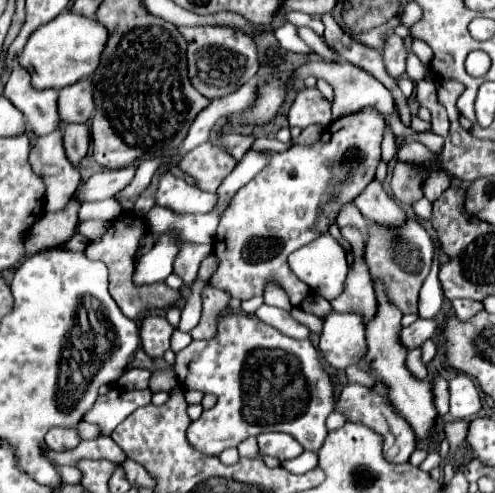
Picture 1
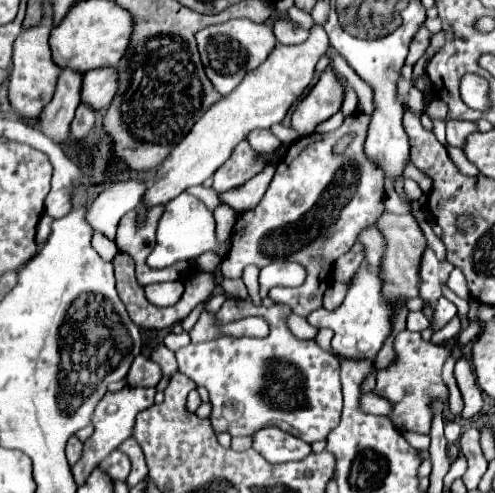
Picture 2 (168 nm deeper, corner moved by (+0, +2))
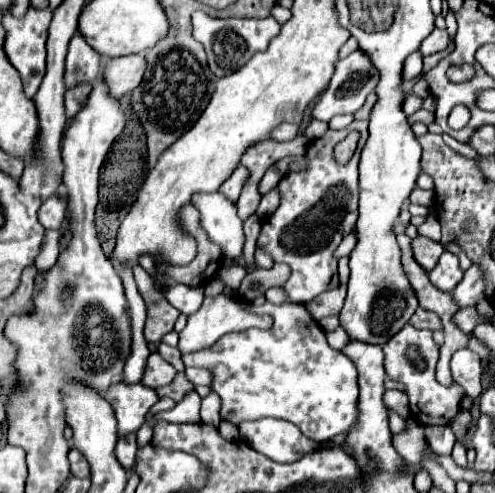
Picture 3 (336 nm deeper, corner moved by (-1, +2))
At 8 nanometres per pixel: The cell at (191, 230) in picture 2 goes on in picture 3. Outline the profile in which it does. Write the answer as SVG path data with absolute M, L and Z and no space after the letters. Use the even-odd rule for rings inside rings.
M213 192L209 196L195 196L191 204L201 214L201 226L223 250L225 260L237 260L241 256L245 234L243 234L243 220L237 216L237 208L225 196Z

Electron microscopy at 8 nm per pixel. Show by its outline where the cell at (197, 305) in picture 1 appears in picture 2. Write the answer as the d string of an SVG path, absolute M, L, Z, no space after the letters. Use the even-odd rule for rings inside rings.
M182 332L182 334L168 334L166 338L164 338L164 346L166 348L170 348L170 350L180 350L182 346L186 346L190 342L190 336L186 334L186 332Z

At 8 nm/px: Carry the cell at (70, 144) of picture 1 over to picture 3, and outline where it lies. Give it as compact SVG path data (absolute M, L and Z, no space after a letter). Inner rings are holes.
M79 84L77 88L65 92L67 118L75 118L75 114L79 114L79 110L83 108L83 102L87 102L89 92L91 92L91 84Z

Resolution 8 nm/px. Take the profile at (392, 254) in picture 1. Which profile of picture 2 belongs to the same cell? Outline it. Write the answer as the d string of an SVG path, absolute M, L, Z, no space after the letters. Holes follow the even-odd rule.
M426 248L426 254L422 256L420 298L430 304L436 304L436 300L442 296L442 284L446 284L452 268L454 266L448 260L438 260L432 248Z

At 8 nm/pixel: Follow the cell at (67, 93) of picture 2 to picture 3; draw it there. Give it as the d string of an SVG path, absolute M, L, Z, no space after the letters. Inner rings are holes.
M75 34L69 42L69 54L65 62L65 88L79 86L79 82L91 82L99 76L101 70L101 56L91 50L91 46Z

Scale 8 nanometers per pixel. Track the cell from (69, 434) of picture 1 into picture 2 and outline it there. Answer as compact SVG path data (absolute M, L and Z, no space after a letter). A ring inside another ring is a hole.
M72 436L70 440L68 440L68 446L66 446L66 456L68 456L68 462L70 462L70 466L72 464L76 464L78 460L80 460L80 456L82 456L82 442L76 438L76 436Z

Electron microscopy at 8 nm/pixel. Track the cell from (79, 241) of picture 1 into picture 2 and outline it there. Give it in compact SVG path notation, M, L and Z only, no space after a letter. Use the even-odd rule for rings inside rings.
M134 178L112 182L90 206L90 226L96 232L102 232L112 242L116 242L116 226L126 212L134 210L138 202L142 202L142 190L146 190L146 184Z

